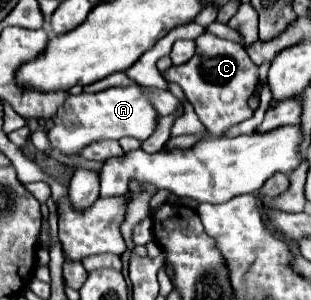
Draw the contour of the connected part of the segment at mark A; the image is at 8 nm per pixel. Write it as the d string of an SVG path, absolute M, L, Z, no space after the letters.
M136 86L132 88L108 88L96 94L78 94L68 96L52 118L52 128L48 128L48 142L66 156L80 154L88 144L98 140L120 140L124 136L134 136L146 140L156 128L158 112L154 106L140 94Z

